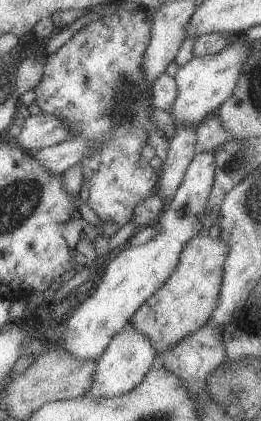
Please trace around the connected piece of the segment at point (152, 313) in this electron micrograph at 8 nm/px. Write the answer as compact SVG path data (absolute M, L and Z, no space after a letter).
M209 234L194 236L185 244L172 275L132 316L132 326L151 339L158 354L158 362L163 351L208 323L220 301L224 264L229 251L228 244L221 236L215 238L209 237Z

